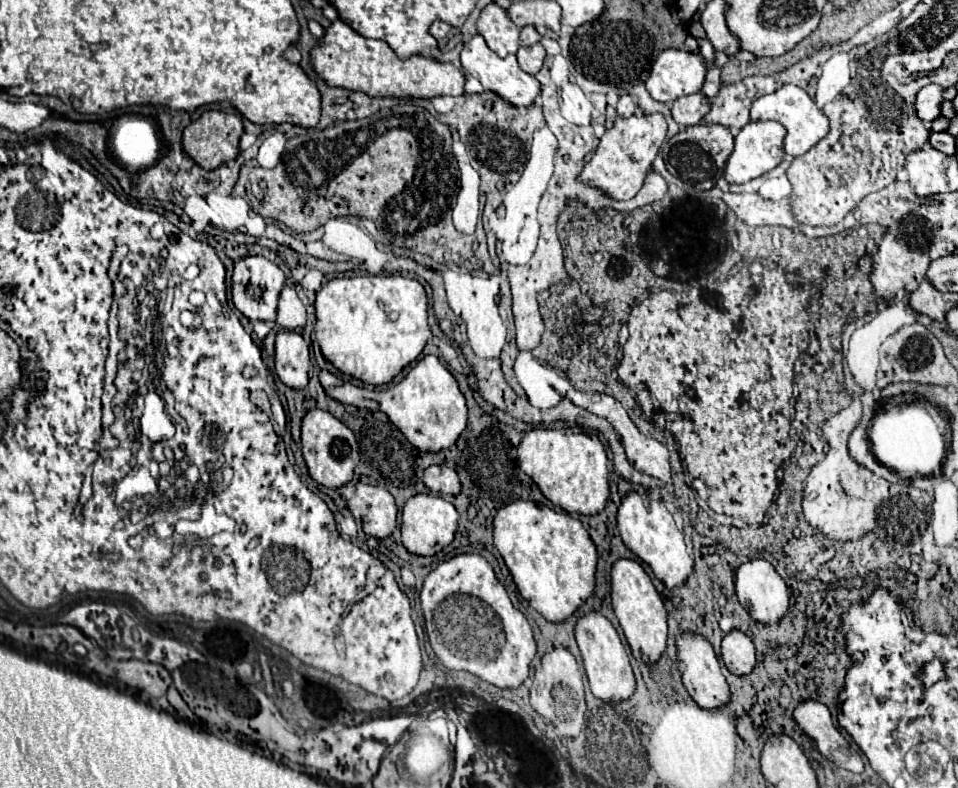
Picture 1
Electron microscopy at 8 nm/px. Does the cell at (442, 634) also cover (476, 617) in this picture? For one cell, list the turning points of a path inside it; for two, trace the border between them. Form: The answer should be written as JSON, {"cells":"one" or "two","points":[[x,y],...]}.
{"cells":"one","points":[[462,627]]}

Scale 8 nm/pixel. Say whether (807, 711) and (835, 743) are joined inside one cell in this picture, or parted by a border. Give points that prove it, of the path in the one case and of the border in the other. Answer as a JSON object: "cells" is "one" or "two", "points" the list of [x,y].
{"cells":"one","points":[[824,728]]}

